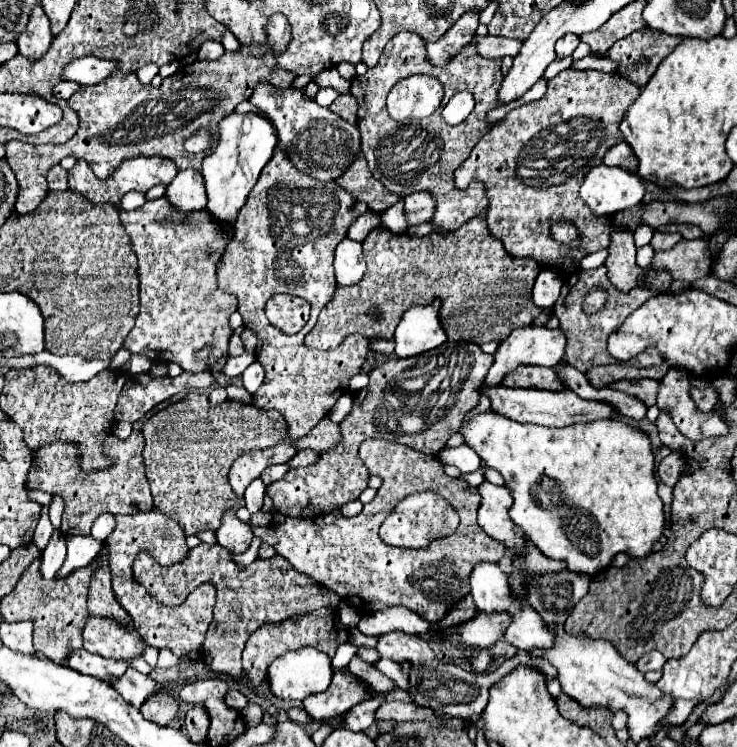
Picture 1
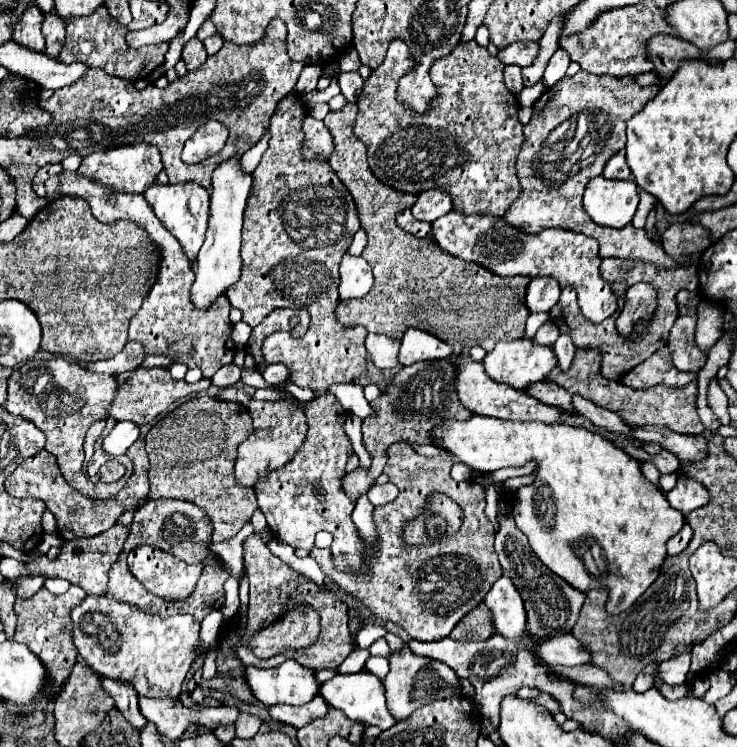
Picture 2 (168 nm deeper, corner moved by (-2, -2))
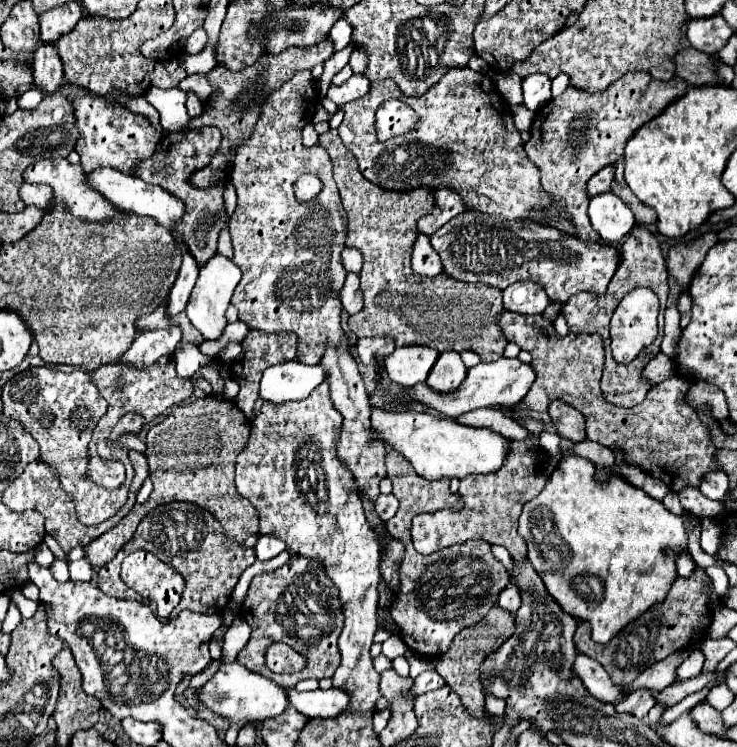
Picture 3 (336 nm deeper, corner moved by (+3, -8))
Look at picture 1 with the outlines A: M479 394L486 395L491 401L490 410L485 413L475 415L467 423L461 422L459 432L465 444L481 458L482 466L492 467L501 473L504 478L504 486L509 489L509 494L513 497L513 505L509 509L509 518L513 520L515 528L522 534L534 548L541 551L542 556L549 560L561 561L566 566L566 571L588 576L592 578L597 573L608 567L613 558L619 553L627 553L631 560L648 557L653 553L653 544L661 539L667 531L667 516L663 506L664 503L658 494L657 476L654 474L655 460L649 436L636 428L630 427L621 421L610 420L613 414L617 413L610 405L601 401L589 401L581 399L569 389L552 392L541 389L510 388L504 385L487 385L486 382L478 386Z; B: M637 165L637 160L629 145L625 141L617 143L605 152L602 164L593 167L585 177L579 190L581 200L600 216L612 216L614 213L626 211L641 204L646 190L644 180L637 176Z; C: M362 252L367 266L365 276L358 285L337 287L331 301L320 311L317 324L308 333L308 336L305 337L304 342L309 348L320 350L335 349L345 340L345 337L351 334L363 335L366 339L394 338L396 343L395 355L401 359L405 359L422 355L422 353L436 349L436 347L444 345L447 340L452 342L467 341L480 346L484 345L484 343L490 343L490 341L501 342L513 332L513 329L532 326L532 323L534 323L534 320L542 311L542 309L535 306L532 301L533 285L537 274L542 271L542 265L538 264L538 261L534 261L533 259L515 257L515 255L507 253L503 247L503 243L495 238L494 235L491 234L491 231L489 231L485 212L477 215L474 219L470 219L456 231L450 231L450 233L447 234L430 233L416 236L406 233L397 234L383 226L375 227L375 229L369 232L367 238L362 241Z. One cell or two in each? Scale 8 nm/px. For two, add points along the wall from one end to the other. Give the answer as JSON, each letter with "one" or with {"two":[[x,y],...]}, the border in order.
{"A":{"two":[[489,410],[518,422],[553,427],[609,419]]},"B":{"two":[[602,164],[625,168],[635,172]]},"C":{"two":[[394,337],[396,324],[412,305],[428,304],[437,299],[438,318],[448,339]]}}

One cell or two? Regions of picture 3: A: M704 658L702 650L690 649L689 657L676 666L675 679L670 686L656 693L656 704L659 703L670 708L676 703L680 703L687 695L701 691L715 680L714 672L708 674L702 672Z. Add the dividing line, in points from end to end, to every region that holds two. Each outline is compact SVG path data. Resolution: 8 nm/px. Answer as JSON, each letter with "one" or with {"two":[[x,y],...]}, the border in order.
{"A":{"two":[[703,672],[685,681],[672,683]]}}

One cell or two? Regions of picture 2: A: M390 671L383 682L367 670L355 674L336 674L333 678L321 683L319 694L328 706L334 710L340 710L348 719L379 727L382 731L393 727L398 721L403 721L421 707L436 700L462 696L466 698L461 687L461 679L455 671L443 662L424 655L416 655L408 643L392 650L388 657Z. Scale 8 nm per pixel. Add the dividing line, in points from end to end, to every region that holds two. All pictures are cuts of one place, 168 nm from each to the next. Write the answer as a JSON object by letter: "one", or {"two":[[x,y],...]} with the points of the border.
{"A":{"two":[[383,682],[387,709],[397,721]]}}

